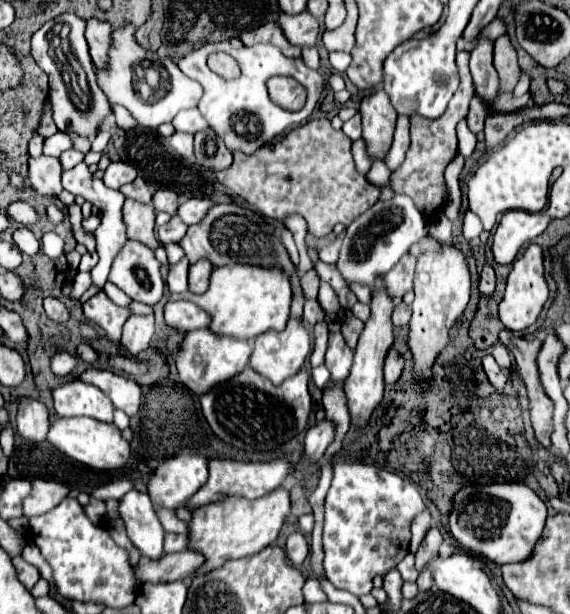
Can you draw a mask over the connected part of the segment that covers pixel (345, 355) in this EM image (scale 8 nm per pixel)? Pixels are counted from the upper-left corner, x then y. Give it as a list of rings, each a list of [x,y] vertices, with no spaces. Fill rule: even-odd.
[[[340,331],[330,333],[326,349],[326,367],[332,373],[332,381],[348,377],[348,369],[352,367],[352,349],[346,345]]]

